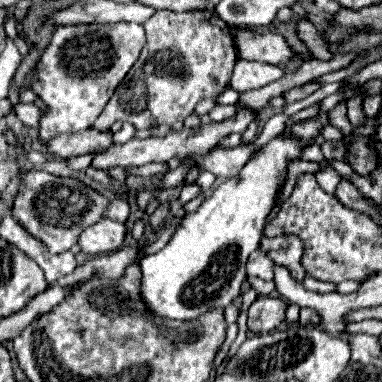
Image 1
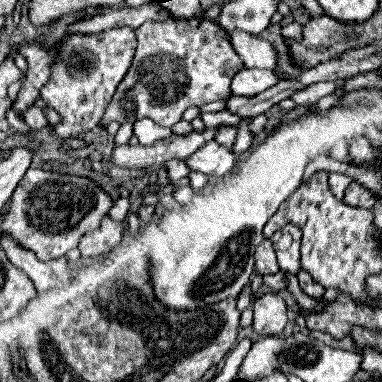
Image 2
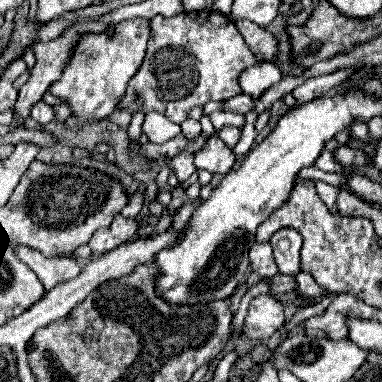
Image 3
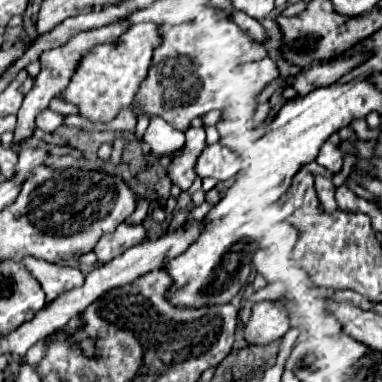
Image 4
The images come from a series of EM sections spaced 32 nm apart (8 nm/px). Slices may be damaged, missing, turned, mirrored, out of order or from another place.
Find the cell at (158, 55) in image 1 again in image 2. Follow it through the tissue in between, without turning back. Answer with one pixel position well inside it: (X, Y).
(181, 64)

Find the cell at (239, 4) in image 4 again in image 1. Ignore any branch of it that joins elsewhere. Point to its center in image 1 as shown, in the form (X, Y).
(255, 6)

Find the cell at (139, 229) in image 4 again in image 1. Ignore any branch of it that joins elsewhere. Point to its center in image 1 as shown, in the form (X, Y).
(104, 238)

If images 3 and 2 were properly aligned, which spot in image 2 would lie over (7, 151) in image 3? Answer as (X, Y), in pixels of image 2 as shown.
(6, 156)

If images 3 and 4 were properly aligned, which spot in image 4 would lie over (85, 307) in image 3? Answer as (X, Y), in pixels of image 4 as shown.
(88, 314)

